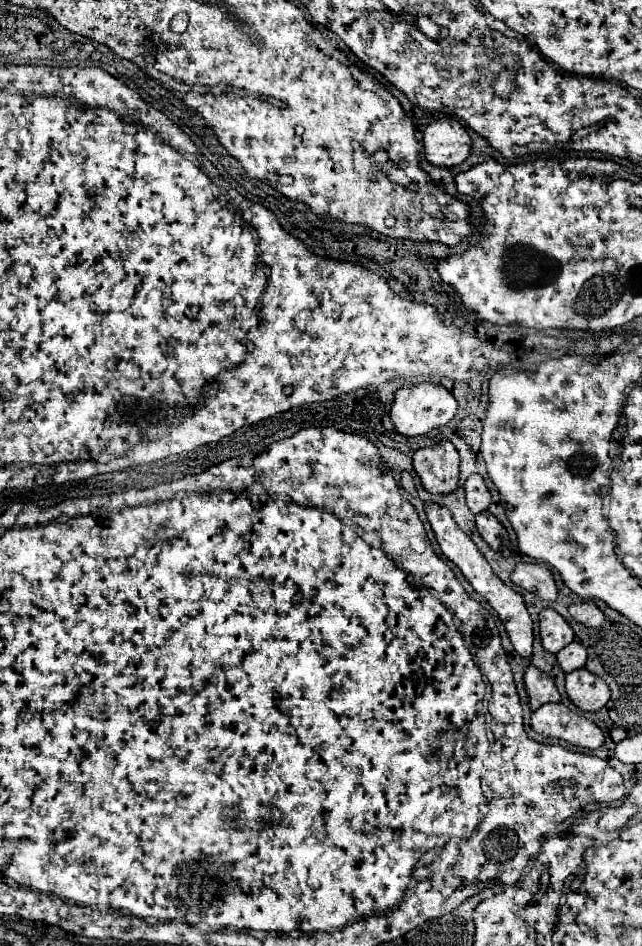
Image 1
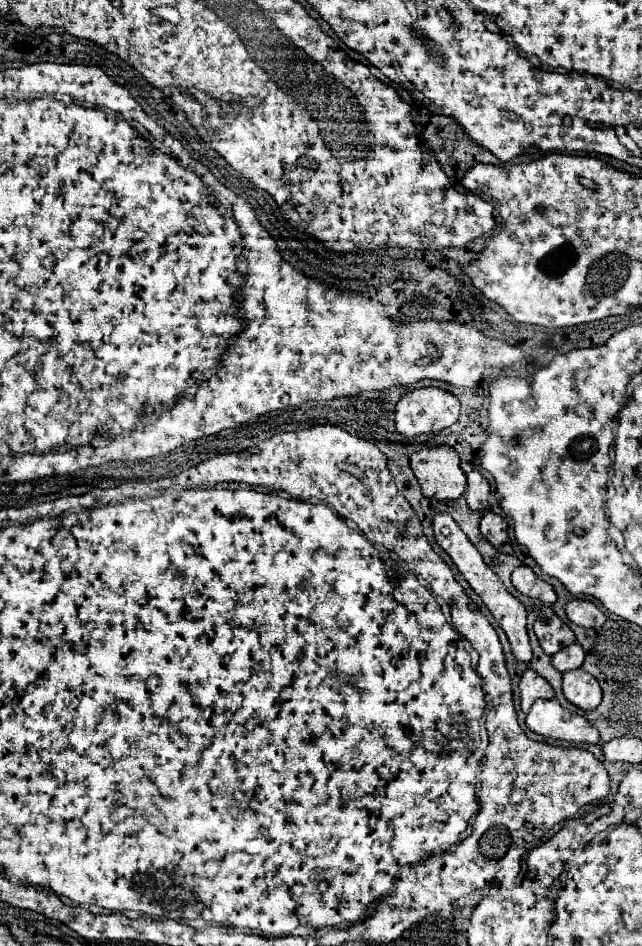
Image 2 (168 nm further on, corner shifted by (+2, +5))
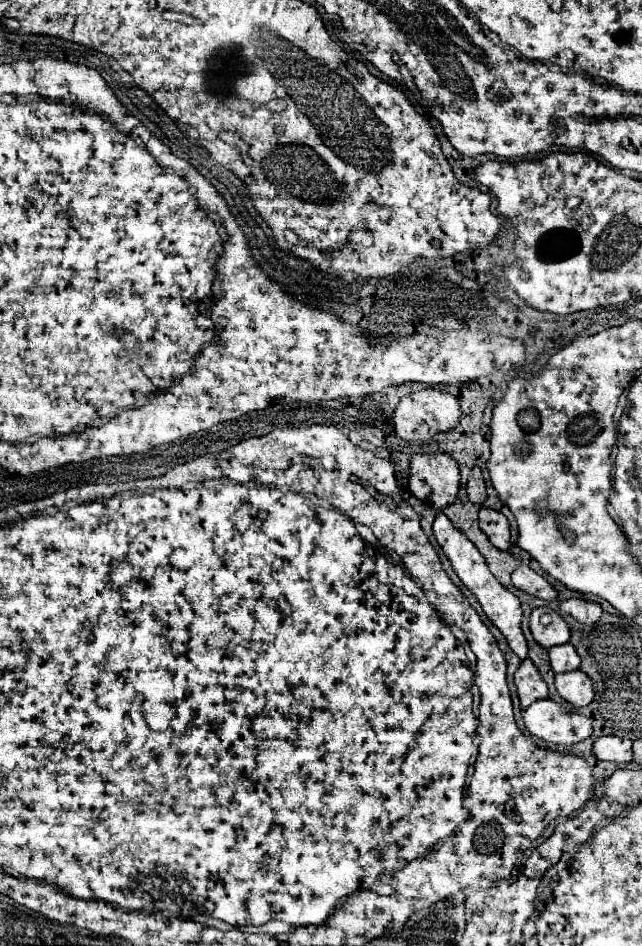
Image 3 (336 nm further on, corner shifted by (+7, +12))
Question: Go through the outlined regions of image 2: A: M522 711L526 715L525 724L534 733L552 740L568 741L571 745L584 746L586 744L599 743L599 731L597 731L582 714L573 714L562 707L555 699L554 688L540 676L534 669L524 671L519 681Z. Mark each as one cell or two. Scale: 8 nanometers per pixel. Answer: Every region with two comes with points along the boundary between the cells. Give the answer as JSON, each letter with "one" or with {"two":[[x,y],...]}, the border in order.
{"A":{"two":[[554,698],[539,698],[529,708],[527,713]]}}

